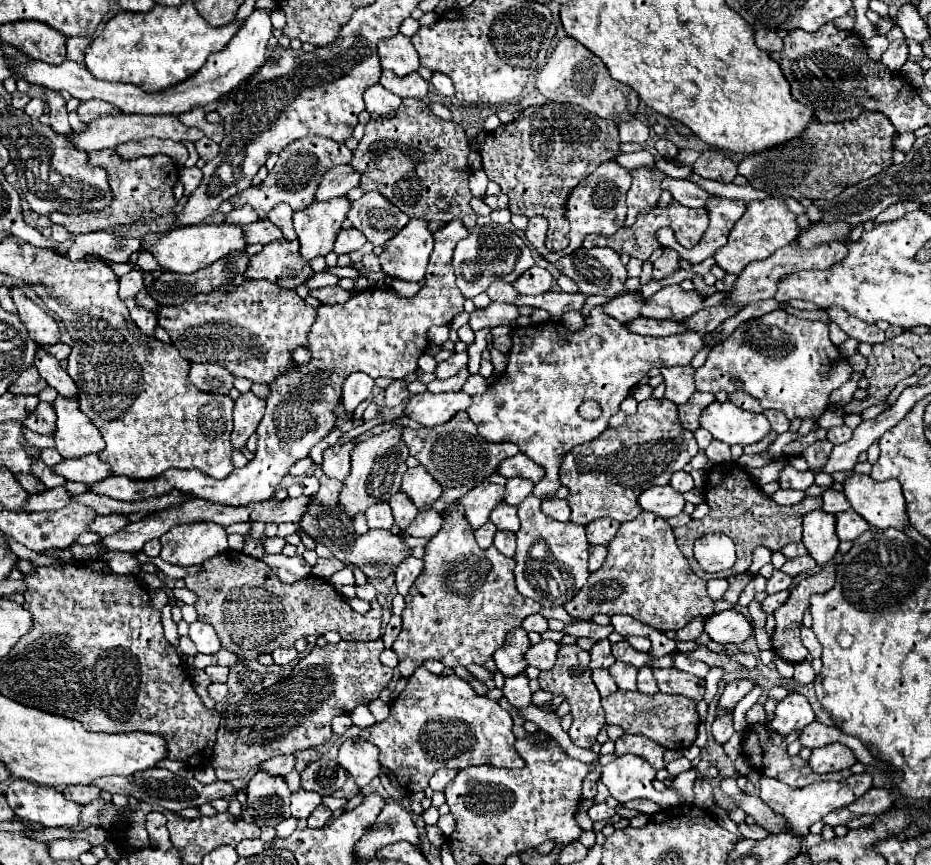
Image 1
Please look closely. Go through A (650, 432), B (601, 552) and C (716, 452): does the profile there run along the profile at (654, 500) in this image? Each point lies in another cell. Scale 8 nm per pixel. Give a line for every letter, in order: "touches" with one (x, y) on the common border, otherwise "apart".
A: touches (646, 489)
B: apart
C: apart

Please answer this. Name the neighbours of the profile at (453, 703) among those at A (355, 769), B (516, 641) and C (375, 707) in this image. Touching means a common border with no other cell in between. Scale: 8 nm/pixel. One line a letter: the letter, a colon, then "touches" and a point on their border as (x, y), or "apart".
A: touches (374, 746)
B: apart
C: touches (387, 716)

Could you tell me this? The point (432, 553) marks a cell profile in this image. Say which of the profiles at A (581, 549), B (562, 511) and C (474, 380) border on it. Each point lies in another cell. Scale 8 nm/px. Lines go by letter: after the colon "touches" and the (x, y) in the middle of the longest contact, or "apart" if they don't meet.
A: touches (517, 588)
B: apart
C: apart

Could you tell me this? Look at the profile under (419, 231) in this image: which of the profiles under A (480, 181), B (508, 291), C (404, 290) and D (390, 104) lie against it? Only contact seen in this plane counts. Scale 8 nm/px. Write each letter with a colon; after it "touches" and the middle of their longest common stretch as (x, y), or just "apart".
A: apart
B: apart
C: touches (405, 280)
D: apart

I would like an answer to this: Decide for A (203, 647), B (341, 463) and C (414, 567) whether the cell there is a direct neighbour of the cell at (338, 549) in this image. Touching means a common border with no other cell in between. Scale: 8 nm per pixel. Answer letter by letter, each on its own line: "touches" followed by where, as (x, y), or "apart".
A: apart
B: touches (332, 477)
C: touches (400, 563)

